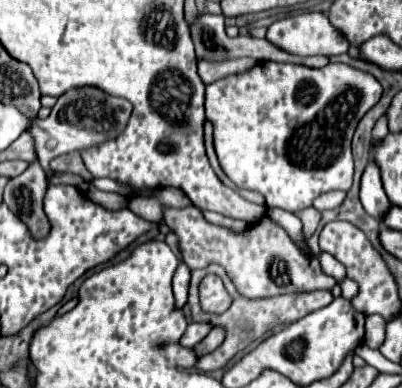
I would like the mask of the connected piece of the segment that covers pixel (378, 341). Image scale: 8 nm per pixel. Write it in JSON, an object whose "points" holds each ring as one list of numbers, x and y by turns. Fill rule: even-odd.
{"points":[[378,314,366,316,366,334,364,334,364,344,370,348,380,348,384,342,384,330,386,330,386,320]]}

